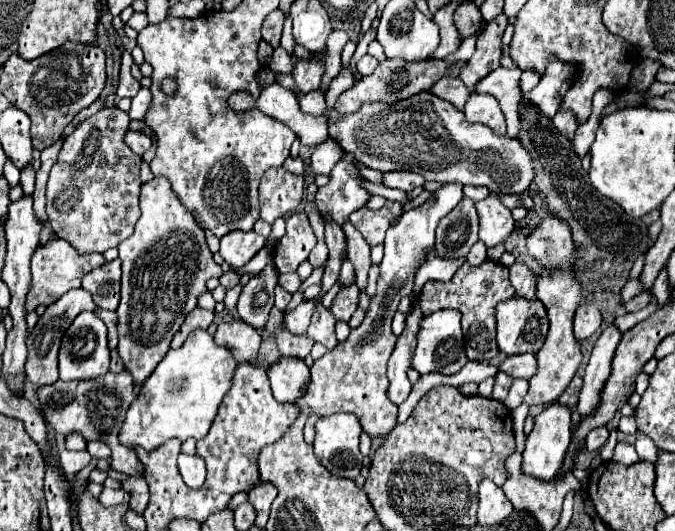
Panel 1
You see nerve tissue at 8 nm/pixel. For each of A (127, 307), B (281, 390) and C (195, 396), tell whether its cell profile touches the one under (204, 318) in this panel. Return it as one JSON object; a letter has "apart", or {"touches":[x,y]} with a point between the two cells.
{"A":{"touches":[181,325]},"B":"apart","C":{"touches":[187,338]}}

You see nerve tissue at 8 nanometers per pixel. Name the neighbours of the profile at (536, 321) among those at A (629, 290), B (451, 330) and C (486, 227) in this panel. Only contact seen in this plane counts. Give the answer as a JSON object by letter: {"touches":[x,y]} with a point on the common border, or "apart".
{"A":"apart","B":"apart","C":"apart"}

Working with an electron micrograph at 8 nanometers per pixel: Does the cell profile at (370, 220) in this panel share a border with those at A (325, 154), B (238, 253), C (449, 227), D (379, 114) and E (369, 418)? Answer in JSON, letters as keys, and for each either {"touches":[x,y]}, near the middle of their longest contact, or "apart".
{"A":"apart","B":"apart","C":"apart","D":"apart","E":{"touches":[385,233]}}

